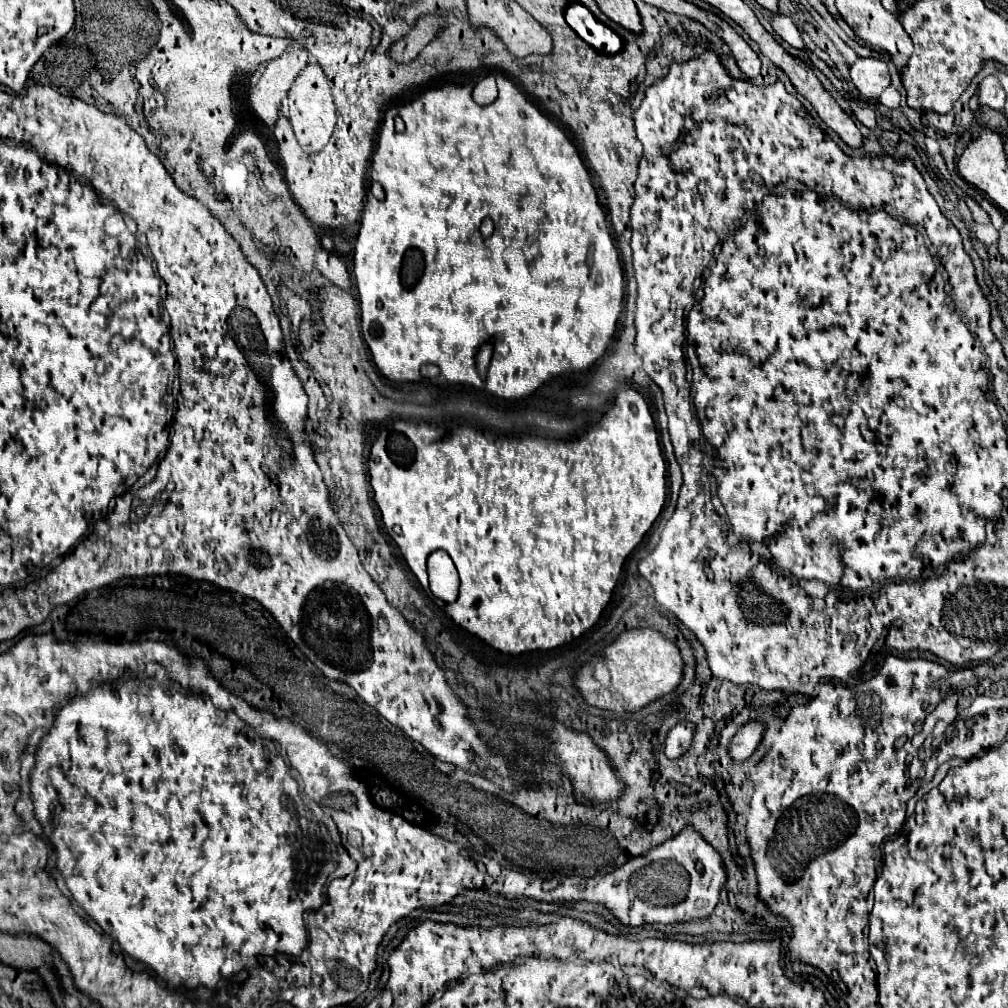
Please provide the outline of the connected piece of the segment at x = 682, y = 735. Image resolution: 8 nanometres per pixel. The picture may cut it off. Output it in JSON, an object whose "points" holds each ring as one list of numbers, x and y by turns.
{"points":[[678,723,666,737,666,757,668,759,678,759,684,755,684,751,690,747,690,737,692,737,692,723]]}

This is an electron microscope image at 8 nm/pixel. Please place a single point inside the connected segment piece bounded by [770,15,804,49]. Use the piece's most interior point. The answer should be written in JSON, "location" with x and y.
{"location":[783,27]}

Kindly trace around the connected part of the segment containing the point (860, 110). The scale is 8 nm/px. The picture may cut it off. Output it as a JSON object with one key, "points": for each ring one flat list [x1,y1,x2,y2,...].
{"points":[[854,103,854,115,856,115,856,119,864,125,864,127,868,127,868,129,874,129,876,127,876,115,874,115,874,109,872,107,868,107,868,105,858,105,858,103]]}

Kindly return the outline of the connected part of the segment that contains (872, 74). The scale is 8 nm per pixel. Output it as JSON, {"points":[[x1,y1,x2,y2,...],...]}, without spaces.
{"points":[[874,57,856,59,856,63,850,67,850,77,852,77,852,83,856,85,860,97,864,97,864,99,880,97,882,89,890,85,888,65]]}

